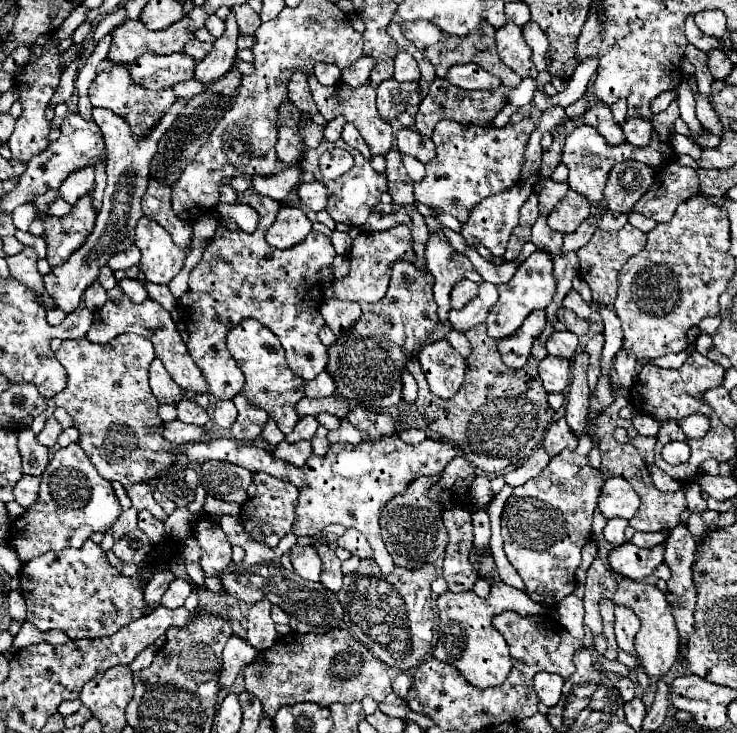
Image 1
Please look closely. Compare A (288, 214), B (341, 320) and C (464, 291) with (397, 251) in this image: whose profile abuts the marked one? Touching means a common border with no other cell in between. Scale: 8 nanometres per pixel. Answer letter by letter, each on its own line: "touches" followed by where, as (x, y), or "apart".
A: apart
B: touches (346, 300)
C: apart

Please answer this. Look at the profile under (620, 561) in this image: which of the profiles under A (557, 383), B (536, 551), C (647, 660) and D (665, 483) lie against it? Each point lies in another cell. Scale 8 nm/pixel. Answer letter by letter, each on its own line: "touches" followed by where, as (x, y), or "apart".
A: apart
B: apart
C: touches (633, 579)
D: apart

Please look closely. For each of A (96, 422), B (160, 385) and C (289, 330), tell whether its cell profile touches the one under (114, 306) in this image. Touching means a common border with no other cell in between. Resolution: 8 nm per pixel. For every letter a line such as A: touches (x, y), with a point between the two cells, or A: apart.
A: touches (121, 334)
B: touches (169, 374)
C: touches (197, 367)

